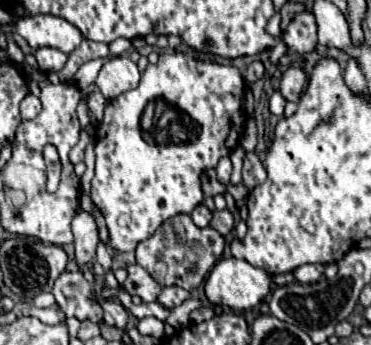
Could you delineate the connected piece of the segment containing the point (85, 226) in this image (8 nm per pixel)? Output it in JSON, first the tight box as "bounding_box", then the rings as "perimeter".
{"bounding_box":[72,209,98,265],"perimeter":[[[82,209],[72,221],[74,233],[74,259],[78,265],[88,265],[96,259],[96,245],[98,245],[98,229],[94,219],[84,213]]]}

